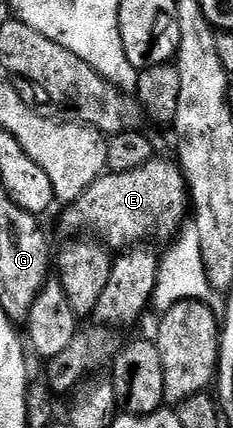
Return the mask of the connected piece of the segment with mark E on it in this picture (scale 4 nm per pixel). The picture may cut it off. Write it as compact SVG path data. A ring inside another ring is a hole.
M160 156L153 157L152 161L142 164L142 168L134 168L130 172L113 174L105 172L89 184L84 192L72 203L63 207L64 215L60 218L60 226L68 236L80 236L85 230L85 235L99 240L107 246L109 251L123 252L135 247L139 238L168 238L179 231L185 219L190 214L190 195L188 193L188 181L184 178L184 172L175 161L167 162Z

